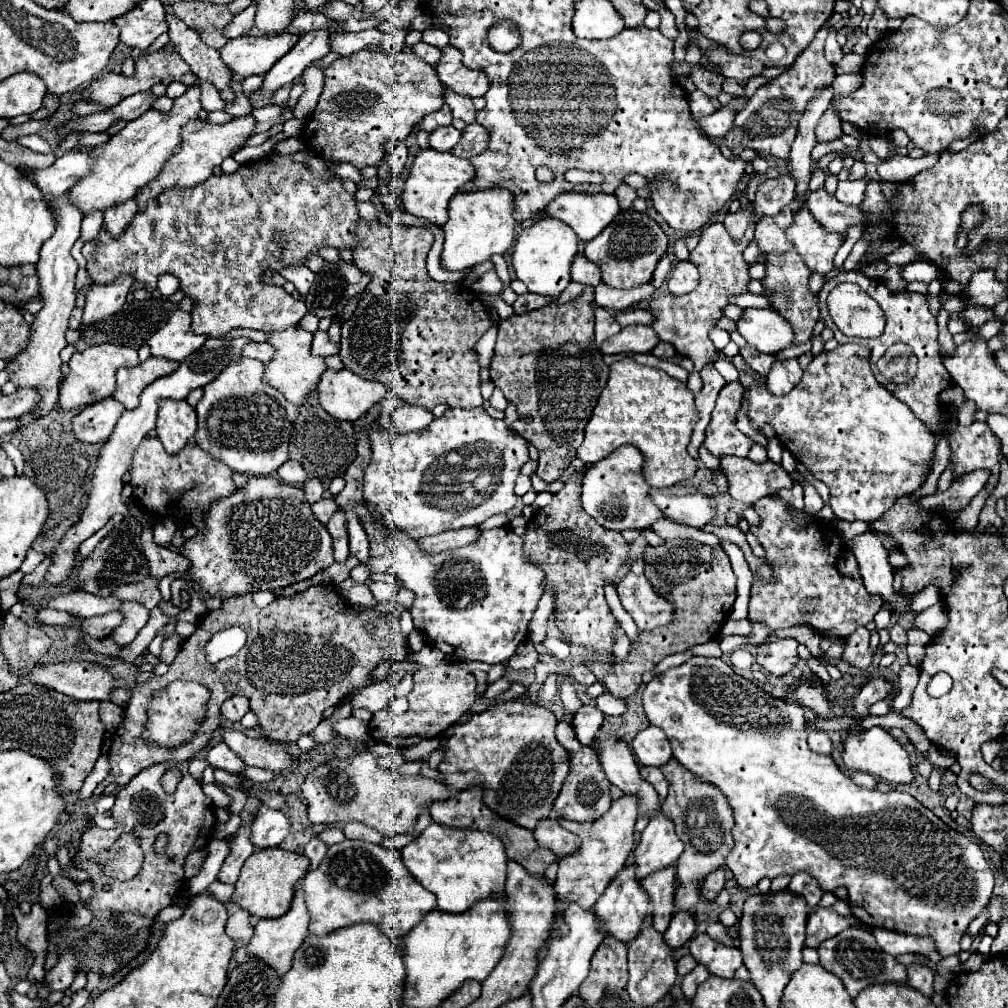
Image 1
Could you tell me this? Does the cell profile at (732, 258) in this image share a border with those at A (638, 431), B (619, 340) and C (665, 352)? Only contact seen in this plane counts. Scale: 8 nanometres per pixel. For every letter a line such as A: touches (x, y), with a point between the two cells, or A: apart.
A: touches (690, 390)
B: touches (655, 332)
C: touches (670, 343)

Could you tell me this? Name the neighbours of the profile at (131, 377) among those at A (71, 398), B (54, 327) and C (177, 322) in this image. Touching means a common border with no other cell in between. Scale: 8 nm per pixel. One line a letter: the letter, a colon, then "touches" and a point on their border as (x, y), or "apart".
A: touches (117, 371)
B: apart
C: touches (166, 358)

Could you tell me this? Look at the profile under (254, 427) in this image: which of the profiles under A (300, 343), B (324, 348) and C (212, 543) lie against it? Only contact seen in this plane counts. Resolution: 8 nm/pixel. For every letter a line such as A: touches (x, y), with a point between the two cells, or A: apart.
A: touches (277, 389)
B: apart
C: touches (262, 475)

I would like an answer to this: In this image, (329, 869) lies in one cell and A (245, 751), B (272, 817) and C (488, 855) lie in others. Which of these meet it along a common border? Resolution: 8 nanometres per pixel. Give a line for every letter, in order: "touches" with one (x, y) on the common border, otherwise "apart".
A: apart
B: apart
C: touches (417, 879)

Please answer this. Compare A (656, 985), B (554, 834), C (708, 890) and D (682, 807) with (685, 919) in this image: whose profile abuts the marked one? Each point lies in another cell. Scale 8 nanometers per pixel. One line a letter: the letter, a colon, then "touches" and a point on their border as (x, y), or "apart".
A: touches (668, 942)
B: apart
C: apart
D: touches (683, 910)

